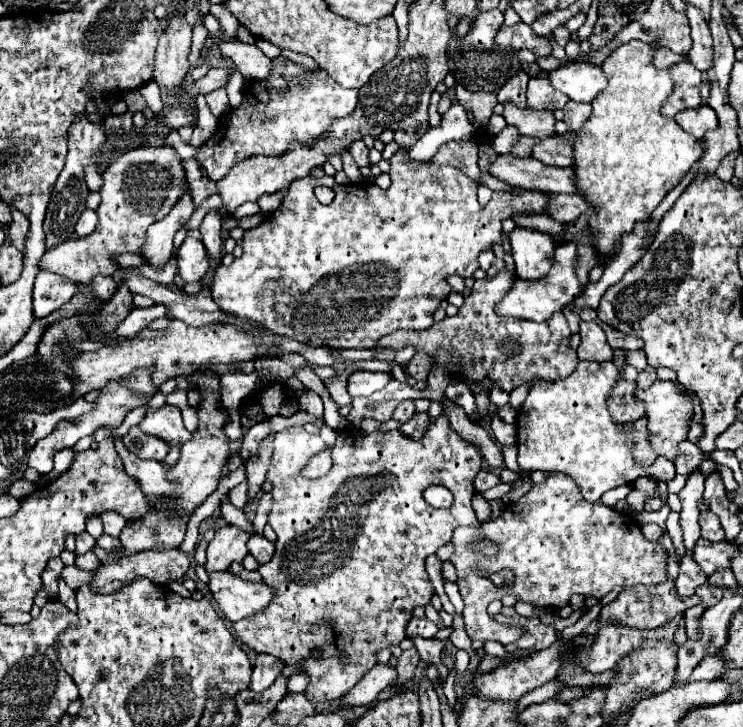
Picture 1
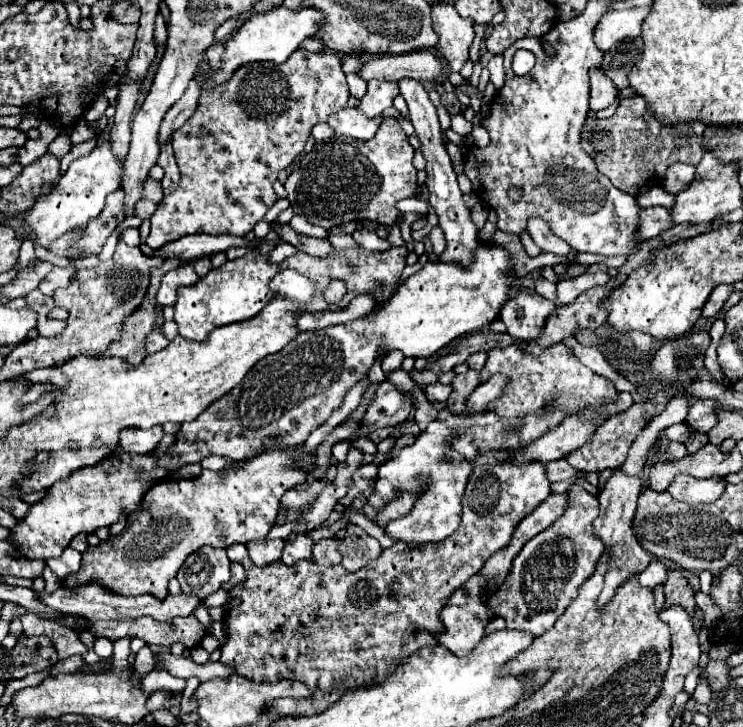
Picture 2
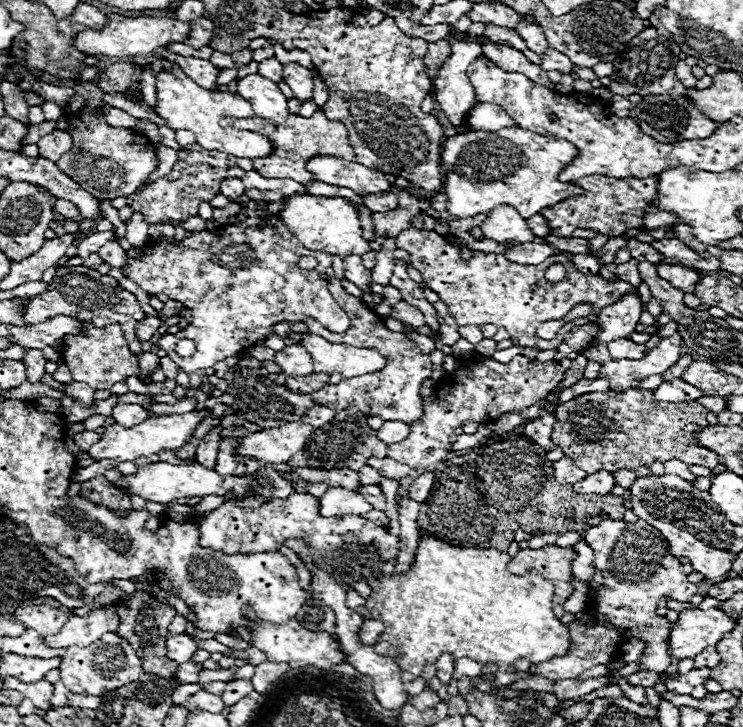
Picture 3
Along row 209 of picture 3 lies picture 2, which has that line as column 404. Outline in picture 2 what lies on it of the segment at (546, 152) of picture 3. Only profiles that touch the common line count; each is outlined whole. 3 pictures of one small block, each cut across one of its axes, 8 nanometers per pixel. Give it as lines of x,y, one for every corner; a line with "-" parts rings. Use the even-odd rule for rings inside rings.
438,418
428,424
428,428
418,436
412,446
402,448
398,456
378,466
374,494
368,498
368,506
362,508
364,516
380,514
390,502
406,492
416,494
414,508
406,516
386,524
384,532
388,534
388,538
396,542
406,542
410,548
416,548
420,544
440,542
458,528
462,516
460,498
464,494
472,466
468,462
452,462
450,458
446,458
446,452
452,448
452,434
454,430
446,426
446,420

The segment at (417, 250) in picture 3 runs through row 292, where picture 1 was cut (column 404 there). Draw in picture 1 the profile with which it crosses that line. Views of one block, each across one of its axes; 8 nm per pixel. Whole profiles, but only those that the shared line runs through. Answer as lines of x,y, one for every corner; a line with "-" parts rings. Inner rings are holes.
438,418
432,426
428,426
426,430
426,436
418,442
402,436
398,430
394,432
388,432
388,434
382,434
382,432
372,432
372,434
366,434
362,430
348,430
344,434
340,434
338,438
338,444
332,448
332,468
328,474
320,476
320,478
304,478
300,474
300,470
310,462
310,458
318,452
324,450
324,442
320,440
320,436
312,436
308,434
302,426
294,426
294,428
288,428
288,430
282,430
278,434
274,434
274,454
272,454
272,460
270,460
270,470
266,474
266,480
270,480
274,484
272,488
272,512
268,516
268,524
274,528
278,540
276,540
276,552
272,556
270,562
262,564
258,568
260,576
262,576
262,582
266,586
270,586
274,590
274,598
272,602
256,612
254,616
250,618
244,618
240,622
234,624
234,632
238,634
238,638
250,646
254,652
258,654
270,654
274,656
276,660
288,664
288,666
300,666
304,664
302,668
302,674
306,674
310,678
304,694
308,700
312,702
326,702
326,700
336,700
340,698
342,694
346,694
348,690
352,690
352,686
358,682
358,678
362,678
368,670
372,670
376,664
378,664
378,658
376,654
384,648
390,648
390,646
398,646
406,634
404,634
404,626
408,624
408,620
412,618
412,610
416,606
426,606
434,594
434,586
424,570
424,560
430,556
430,554
436,554
436,550
440,546
444,546
450,538
452,538
452,532
458,528
458,526
480,526
472,506
470,506
470,500
474,496
474,478
476,474
480,472
482,468
482,454
476,450
476,446
464,442
450,426
448,426
448,418
-
432,484
440,484
440,486
446,486
452,494
454,494
454,502
448,510
438,510
438,508
432,508
430,504
426,504
426,500
422,498
422,492
432,486

